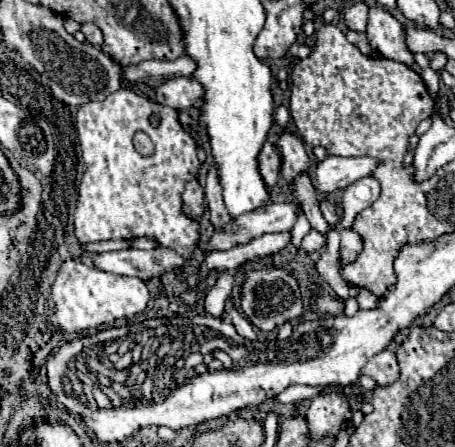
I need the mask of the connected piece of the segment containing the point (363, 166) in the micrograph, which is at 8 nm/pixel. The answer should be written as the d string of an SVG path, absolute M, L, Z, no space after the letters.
M328 155L324 161L320 161L314 169L314 183L318 193L326 195L336 189L344 189L350 183L366 177L376 167L376 161L370 157L336 157Z

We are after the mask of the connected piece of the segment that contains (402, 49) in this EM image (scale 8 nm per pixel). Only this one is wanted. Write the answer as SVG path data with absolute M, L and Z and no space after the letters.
M370 7L368 29L366 29L370 45L382 53L386 59L392 59L411 66L415 62L414 55L404 45L404 29L392 13L384 7Z

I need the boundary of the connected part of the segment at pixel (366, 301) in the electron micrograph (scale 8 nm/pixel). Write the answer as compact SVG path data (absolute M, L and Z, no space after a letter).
M360 289L356 299L360 309L373 309L378 305L378 301L380 301L381 298L366 289Z

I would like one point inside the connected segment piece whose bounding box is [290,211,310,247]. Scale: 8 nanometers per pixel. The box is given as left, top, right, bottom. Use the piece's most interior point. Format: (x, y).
(302, 226)

